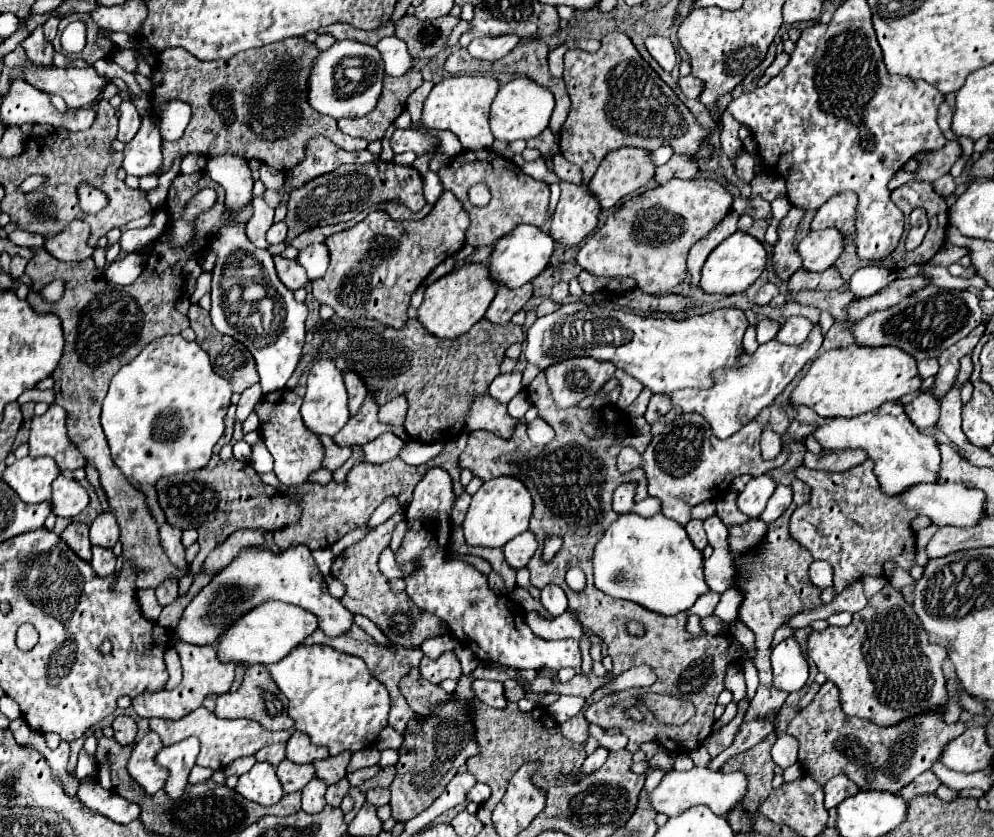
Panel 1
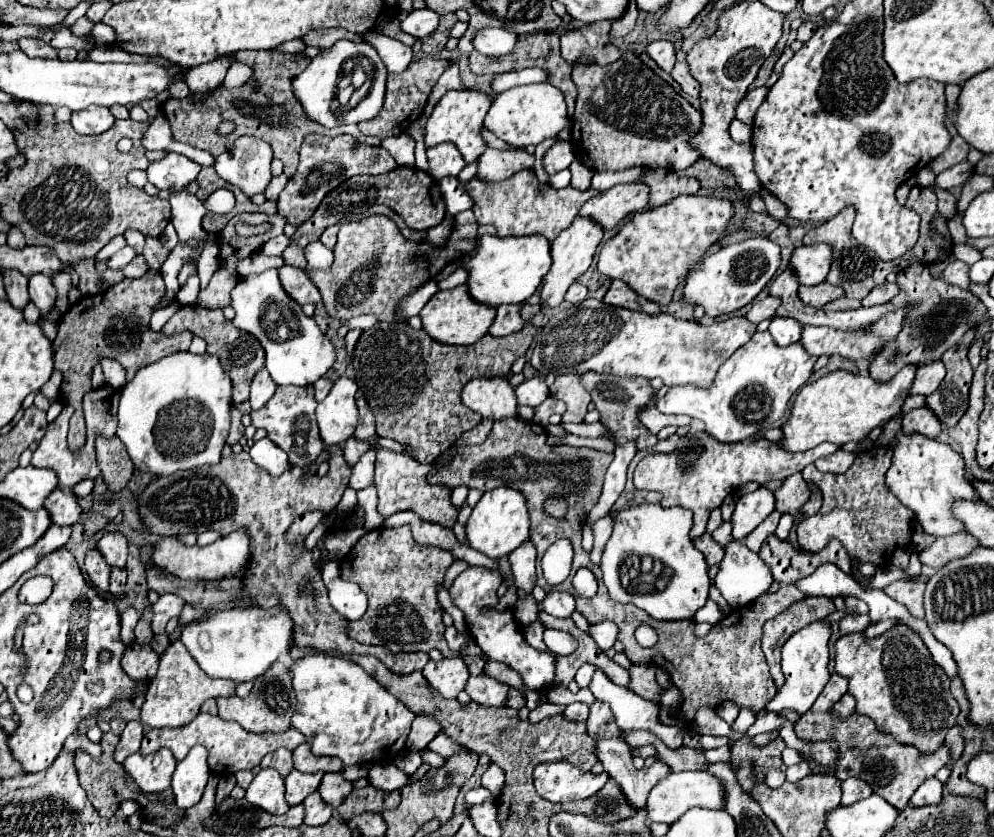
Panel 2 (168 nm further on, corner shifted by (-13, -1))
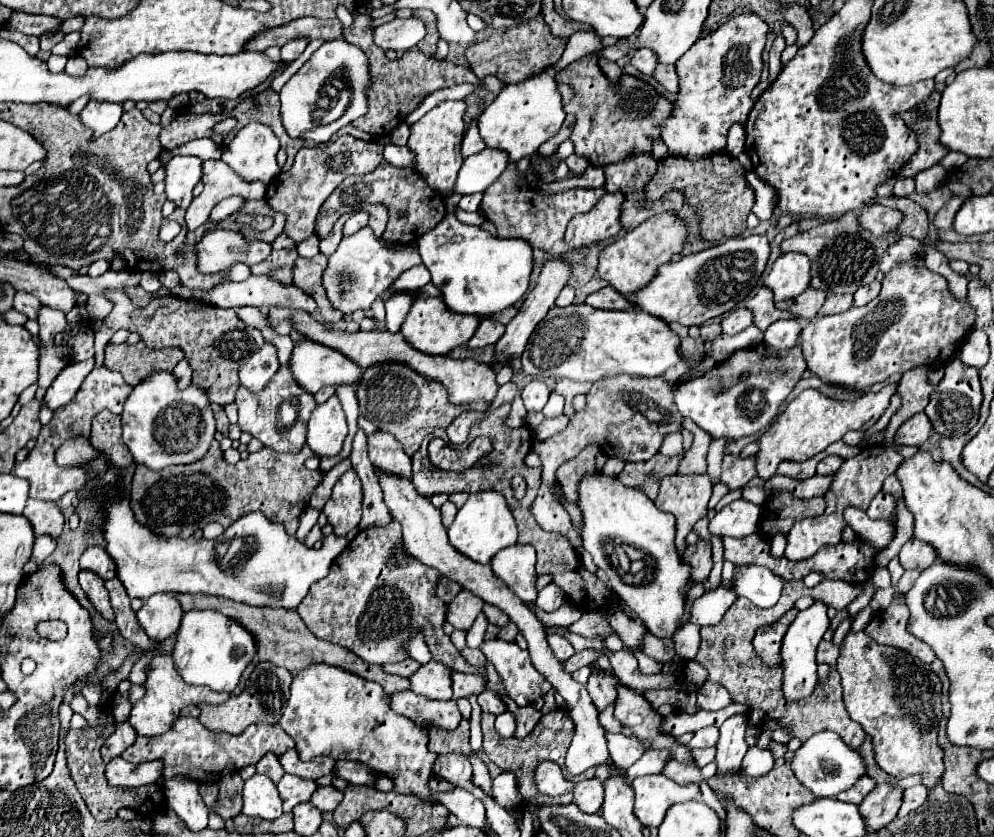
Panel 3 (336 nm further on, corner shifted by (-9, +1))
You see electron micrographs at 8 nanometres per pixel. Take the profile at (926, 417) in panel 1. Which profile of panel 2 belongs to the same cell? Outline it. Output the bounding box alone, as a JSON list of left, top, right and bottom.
[903,407,943,439]

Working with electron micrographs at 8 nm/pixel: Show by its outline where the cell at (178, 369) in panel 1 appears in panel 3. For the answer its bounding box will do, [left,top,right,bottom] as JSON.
[121,371,215,469]

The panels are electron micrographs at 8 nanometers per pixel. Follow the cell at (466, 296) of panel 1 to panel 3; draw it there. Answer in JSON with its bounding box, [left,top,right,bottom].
[401,297,481,355]

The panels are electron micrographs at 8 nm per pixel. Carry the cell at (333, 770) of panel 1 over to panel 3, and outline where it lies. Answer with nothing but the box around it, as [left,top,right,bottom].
[311,785,343,811]

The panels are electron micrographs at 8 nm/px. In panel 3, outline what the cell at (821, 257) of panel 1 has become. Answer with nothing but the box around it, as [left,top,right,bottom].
[763,253,811,301]

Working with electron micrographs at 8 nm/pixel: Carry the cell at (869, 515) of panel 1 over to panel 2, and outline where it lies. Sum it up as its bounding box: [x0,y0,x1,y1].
[797,445,914,567]

